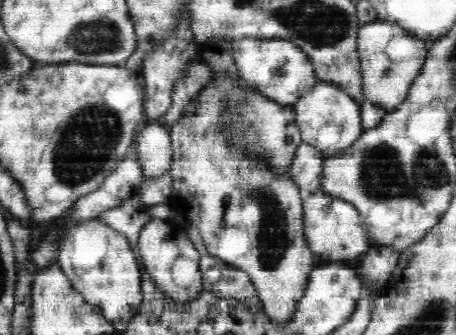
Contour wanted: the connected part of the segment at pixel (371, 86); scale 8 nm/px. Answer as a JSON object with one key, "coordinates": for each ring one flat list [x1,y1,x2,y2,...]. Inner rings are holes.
{"coordinates":[[380,19,360,26,357,38,364,97,388,113,406,99,410,86,420,75,429,52,426,43,401,27]]}

